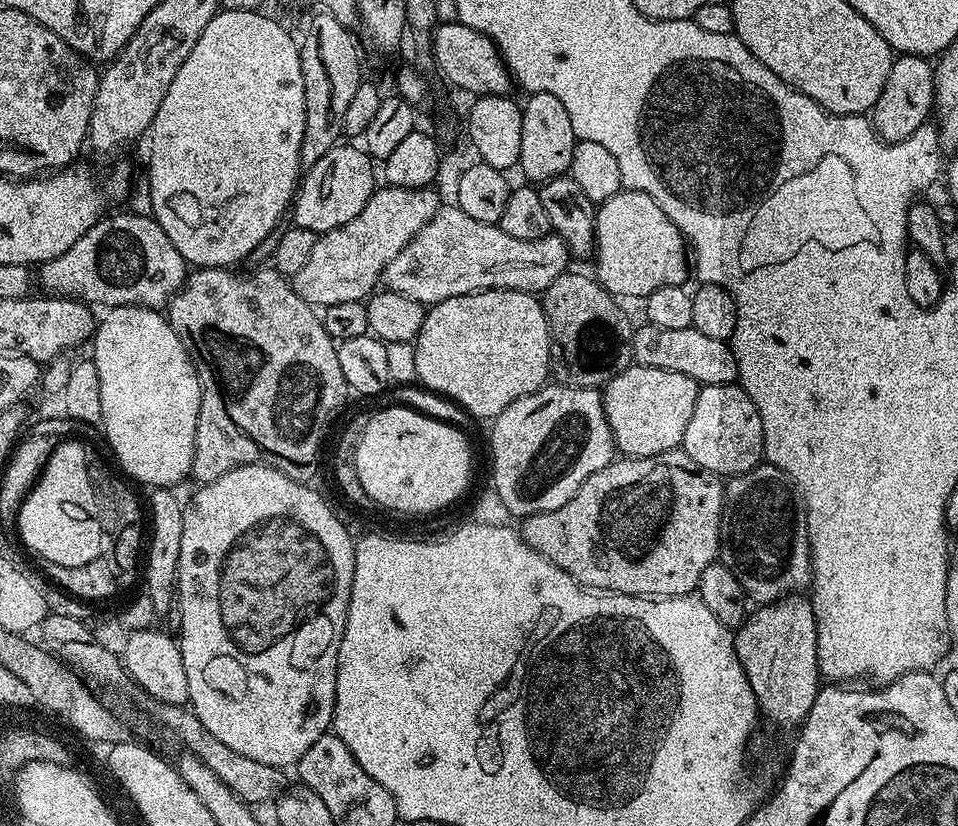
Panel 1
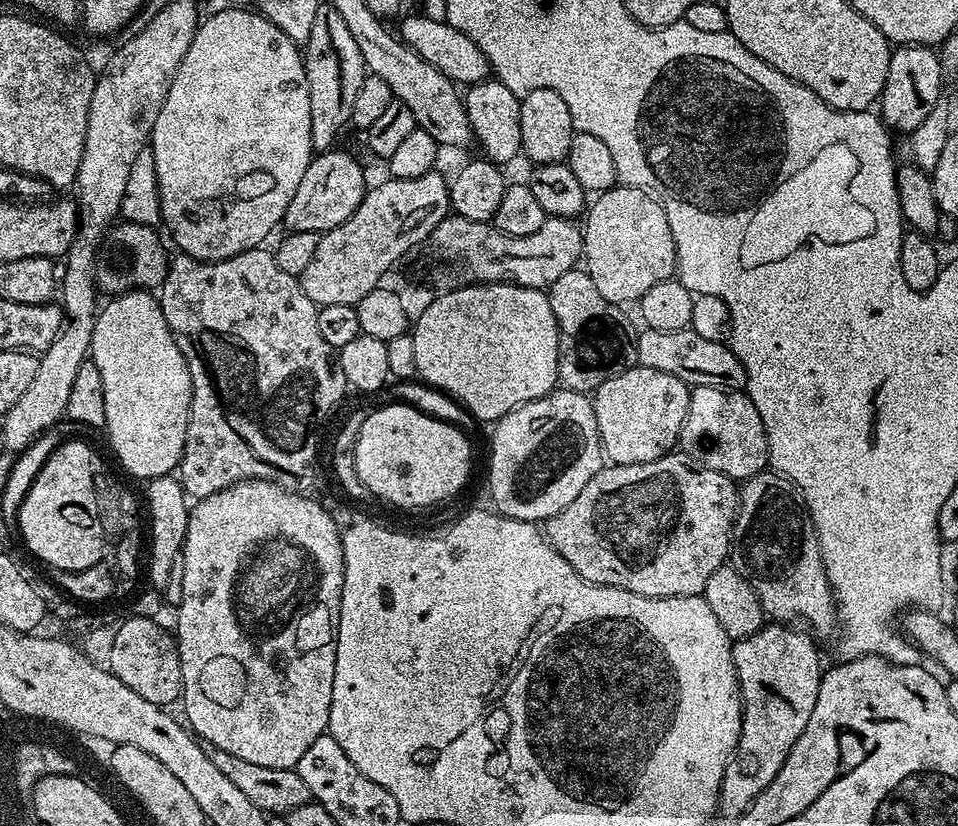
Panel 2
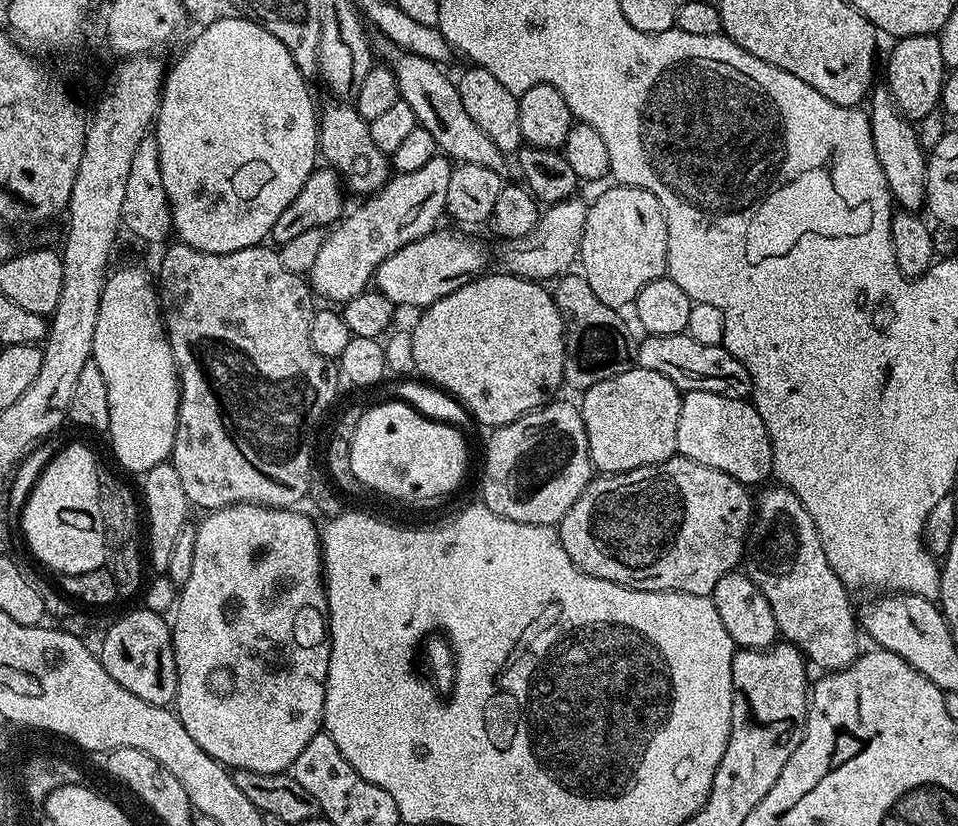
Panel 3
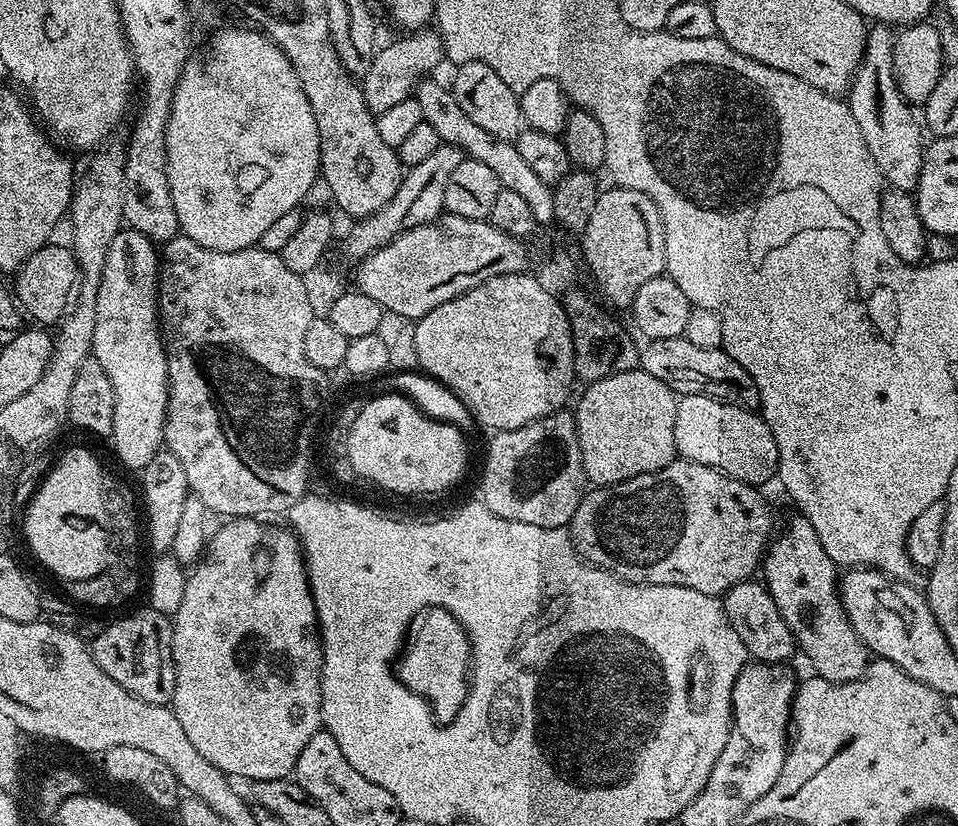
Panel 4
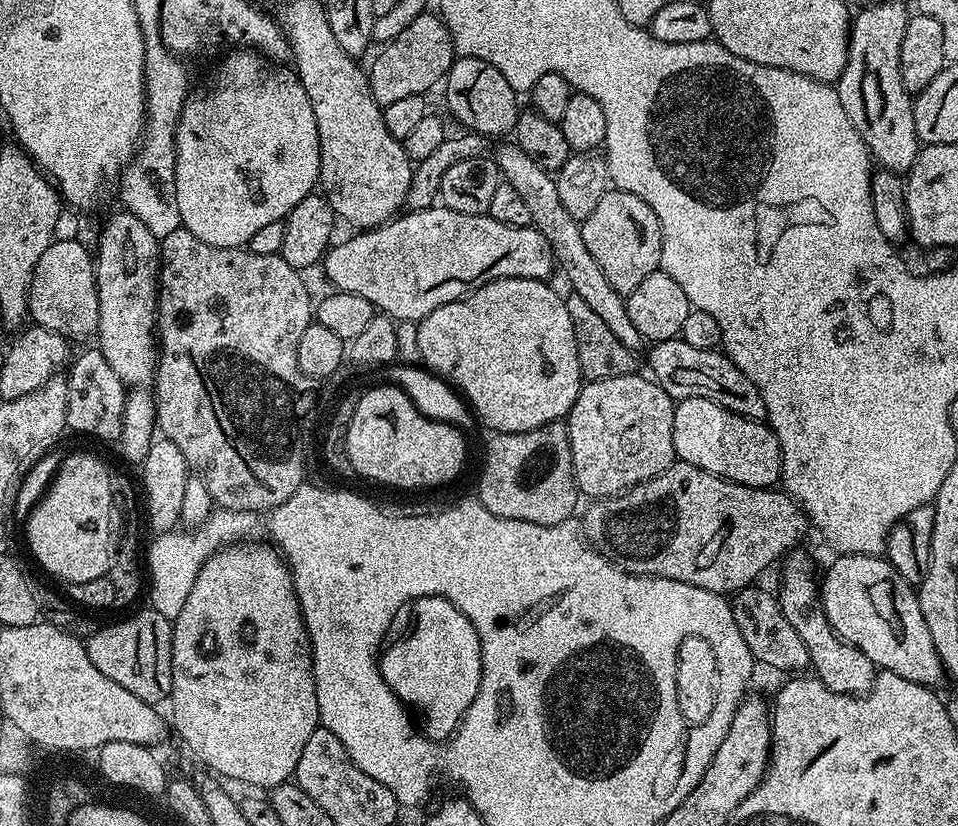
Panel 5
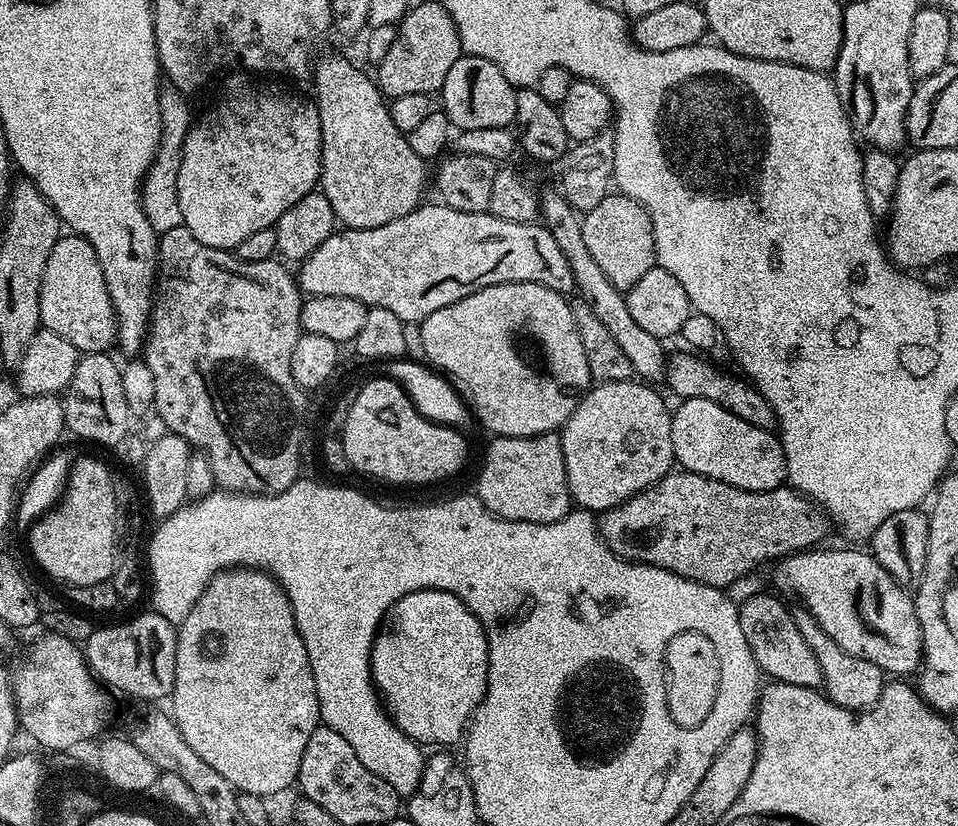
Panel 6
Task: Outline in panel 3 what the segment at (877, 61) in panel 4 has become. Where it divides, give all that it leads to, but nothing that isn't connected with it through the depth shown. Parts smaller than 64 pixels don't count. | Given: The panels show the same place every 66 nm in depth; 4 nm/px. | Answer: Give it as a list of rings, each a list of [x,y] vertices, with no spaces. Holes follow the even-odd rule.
[[[880,86],[871,93],[870,105],[867,109],[870,130],[874,138],[874,150],[878,154],[878,162],[882,166],[882,174],[886,174],[886,186],[890,190],[893,201],[903,211],[919,213],[925,207],[926,194],[926,148],[921,137],[914,129],[913,121],[901,116],[892,101],[892,93],[887,87]]]

